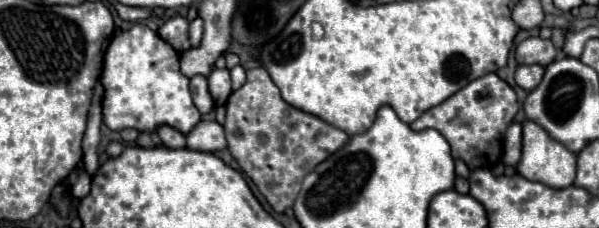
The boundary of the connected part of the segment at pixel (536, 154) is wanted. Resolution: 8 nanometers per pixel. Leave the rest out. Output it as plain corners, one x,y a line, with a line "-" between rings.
533,121
523,123
523,153
517,165
517,171
527,177
529,181
539,181
551,189
565,189
571,187
575,181
575,163
577,155
563,147
559,141
551,139
543,127

